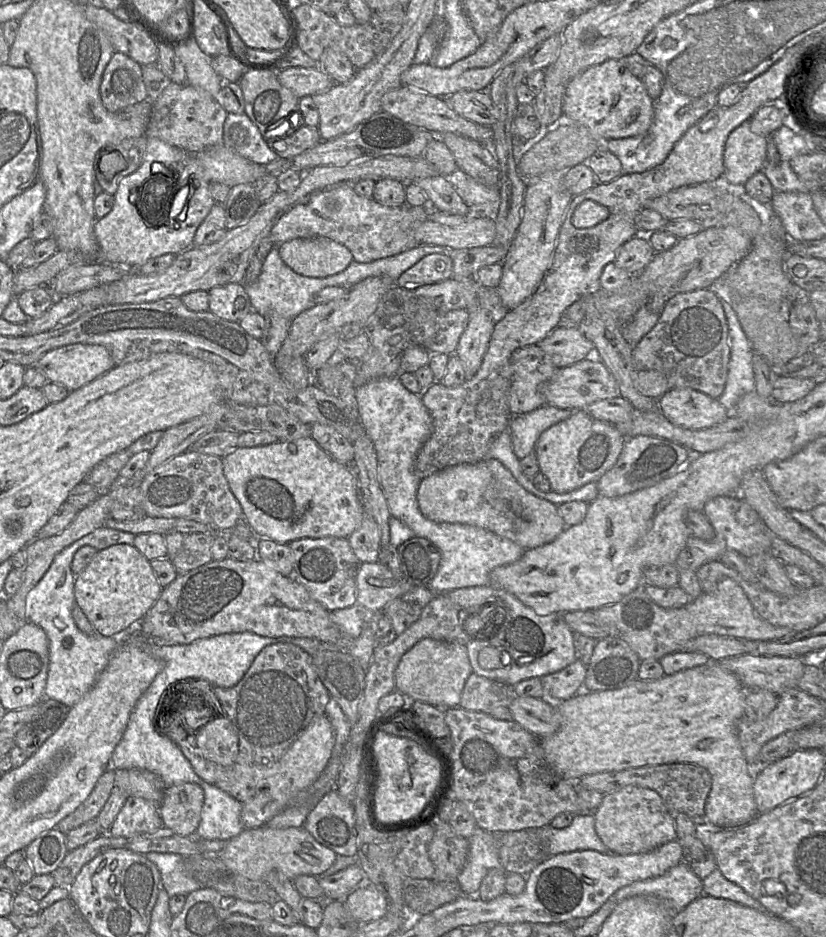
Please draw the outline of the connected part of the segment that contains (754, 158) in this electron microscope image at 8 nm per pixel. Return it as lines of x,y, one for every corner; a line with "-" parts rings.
747,120
730,133
725,143
722,178
728,185
742,188
755,173
762,171
766,159
767,137
754,133
750,128
749,120

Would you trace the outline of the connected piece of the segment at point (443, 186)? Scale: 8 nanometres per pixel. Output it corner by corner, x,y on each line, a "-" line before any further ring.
435,176
414,181
412,184
418,186
428,199
428,203
438,211
449,215
470,215
468,207
459,196
454,183
457,176
445,177

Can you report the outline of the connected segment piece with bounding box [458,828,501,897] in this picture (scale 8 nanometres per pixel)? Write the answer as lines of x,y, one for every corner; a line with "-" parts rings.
478,828
468,842
468,859
458,882
465,896
475,897
488,871
501,867
499,841
494,833

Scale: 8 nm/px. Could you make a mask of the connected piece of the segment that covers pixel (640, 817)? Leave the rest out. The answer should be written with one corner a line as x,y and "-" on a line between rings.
628,786
603,795
593,816
596,833
610,852
619,855
646,853
676,839
674,821
654,790

